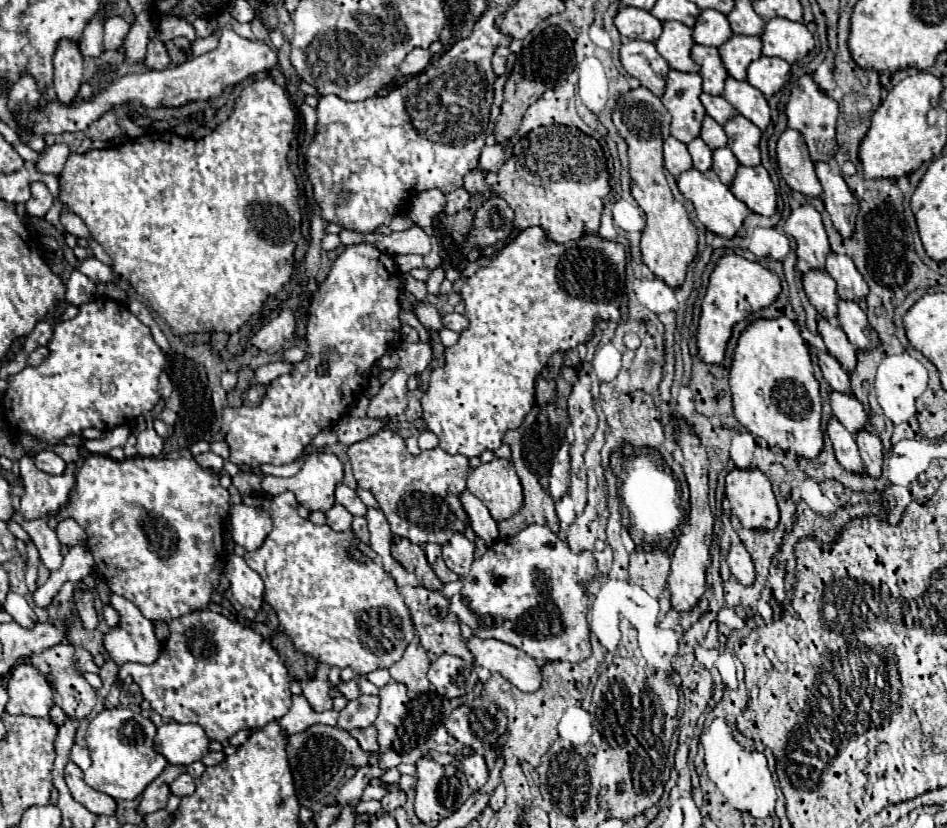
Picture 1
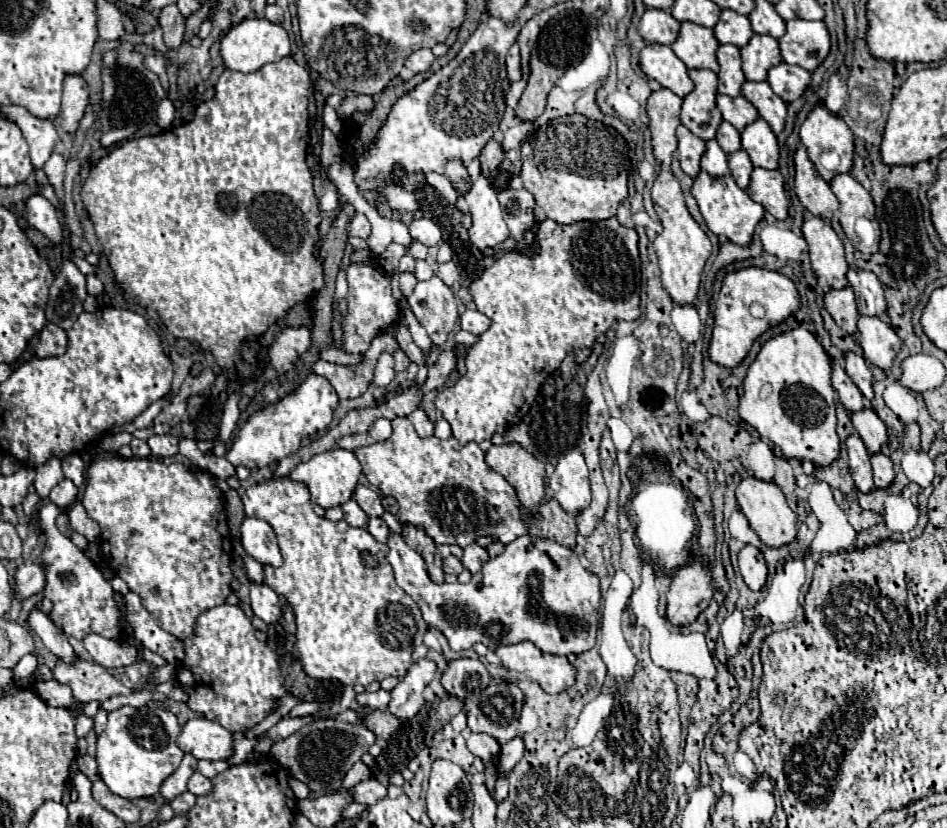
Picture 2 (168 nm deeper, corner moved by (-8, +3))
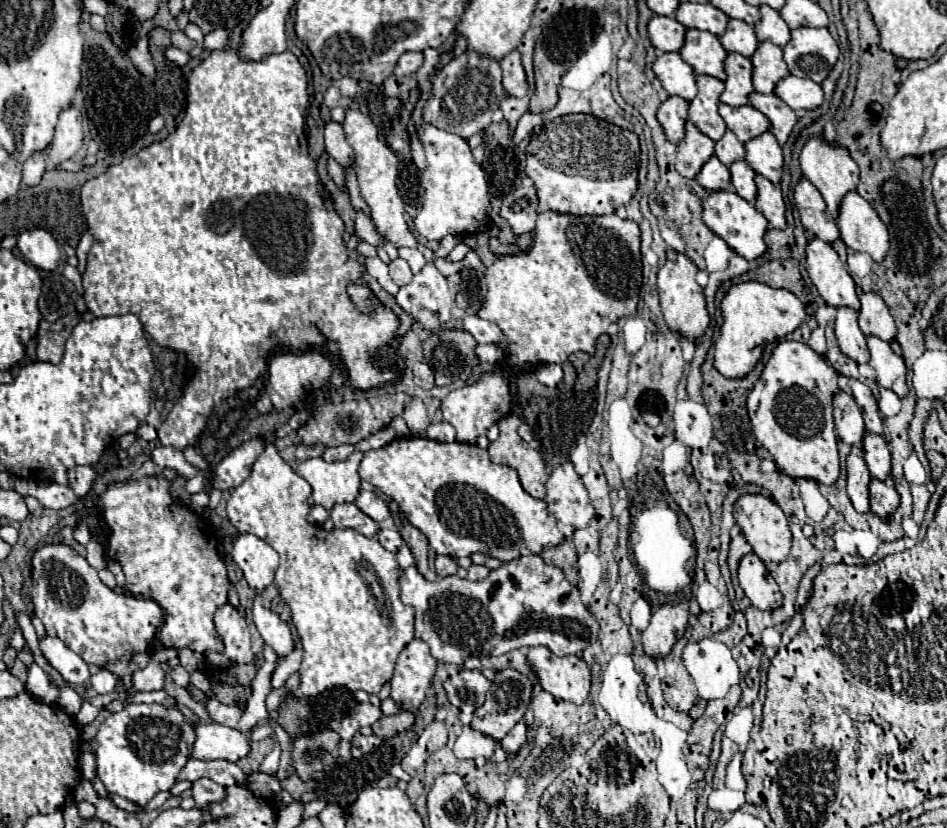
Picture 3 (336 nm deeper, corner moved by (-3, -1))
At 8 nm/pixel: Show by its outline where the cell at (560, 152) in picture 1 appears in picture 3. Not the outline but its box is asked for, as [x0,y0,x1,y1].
[525,115,637,215]

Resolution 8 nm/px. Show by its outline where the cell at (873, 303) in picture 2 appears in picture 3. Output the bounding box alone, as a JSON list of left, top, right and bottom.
[857,291,897,341]

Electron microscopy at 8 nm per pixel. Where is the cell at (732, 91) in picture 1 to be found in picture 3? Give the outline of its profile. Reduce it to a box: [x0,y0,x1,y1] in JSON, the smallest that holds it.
[749,93,797,145]

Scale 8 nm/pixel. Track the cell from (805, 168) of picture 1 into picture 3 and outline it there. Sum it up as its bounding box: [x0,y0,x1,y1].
[795,175,839,243]

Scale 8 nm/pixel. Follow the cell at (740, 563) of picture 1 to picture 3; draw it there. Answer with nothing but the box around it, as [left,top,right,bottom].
[739,553,781,609]

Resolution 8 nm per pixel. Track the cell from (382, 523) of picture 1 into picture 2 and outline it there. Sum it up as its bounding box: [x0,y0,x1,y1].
[388,533,600,655]

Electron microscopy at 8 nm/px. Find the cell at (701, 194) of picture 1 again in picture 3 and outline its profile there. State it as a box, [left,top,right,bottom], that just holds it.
[701,191,767,259]

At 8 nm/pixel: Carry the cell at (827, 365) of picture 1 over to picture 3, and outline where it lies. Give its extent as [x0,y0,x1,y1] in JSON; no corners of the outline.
[833,389,865,447]

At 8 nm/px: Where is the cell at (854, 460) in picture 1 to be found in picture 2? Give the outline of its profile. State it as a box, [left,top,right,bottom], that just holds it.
[846,435,874,493]

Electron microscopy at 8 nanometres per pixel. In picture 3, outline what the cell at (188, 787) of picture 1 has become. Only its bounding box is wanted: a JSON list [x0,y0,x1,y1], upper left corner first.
[191,779,225,809]

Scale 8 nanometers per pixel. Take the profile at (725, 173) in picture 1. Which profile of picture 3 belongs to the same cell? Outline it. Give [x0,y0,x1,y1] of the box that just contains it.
[729,159,757,203]

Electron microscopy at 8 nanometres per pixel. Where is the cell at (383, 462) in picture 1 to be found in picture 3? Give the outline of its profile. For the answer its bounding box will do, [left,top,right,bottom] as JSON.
[359,437,563,561]

